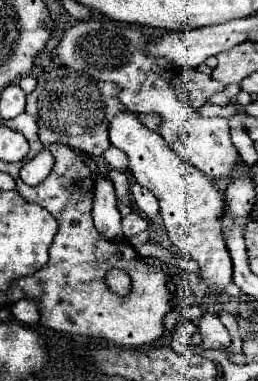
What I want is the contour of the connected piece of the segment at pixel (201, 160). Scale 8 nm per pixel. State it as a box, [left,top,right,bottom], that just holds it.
[57,21,239,179]

